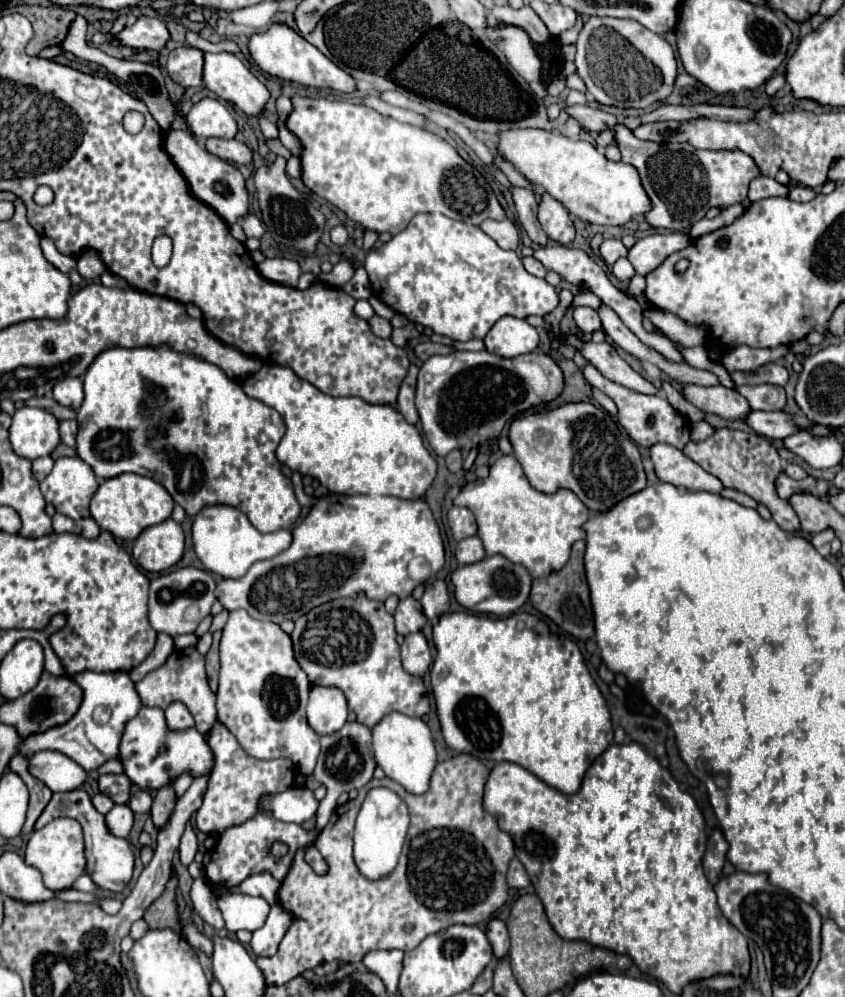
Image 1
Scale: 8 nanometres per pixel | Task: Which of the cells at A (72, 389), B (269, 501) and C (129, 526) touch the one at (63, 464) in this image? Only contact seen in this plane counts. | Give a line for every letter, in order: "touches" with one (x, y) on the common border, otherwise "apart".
A: apart
B: touches (90, 467)
C: touches (91, 498)

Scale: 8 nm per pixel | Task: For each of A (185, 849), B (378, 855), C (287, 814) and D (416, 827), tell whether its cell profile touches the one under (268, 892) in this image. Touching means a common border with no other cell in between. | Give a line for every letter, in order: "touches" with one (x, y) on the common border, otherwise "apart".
A: apart
B: apart
C: apart
D: touches (278, 893)

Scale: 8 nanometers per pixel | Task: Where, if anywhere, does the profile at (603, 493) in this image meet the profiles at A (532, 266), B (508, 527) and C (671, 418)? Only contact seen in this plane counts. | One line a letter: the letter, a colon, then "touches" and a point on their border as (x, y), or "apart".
A: apart
B: touches (549, 492)
C: touches (627, 434)

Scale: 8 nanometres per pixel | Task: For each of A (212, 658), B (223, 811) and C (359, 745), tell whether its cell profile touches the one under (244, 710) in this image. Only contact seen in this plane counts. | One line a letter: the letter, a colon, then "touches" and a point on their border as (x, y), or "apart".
A: touches (219, 651)
B: touches (254, 756)
C: touches (318, 755)

